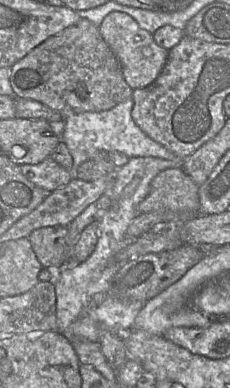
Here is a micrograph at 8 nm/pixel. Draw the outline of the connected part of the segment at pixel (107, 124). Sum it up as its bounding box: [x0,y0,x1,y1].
[61,99,175,173]

